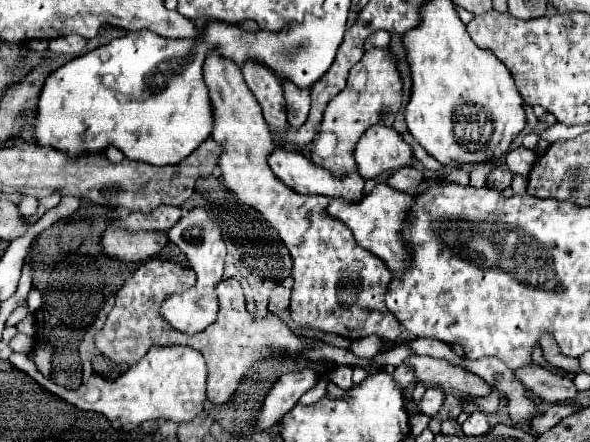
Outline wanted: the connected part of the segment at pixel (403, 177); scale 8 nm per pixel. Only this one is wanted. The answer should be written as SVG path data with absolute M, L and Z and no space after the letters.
M401 167L401 169L397 169L395 173L389 175L387 185L393 187L393 189L397 189L397 191L409 191L409 193L413 193L415 187L421 181L423 181L423 173L421 171L417 171L415 167Z

